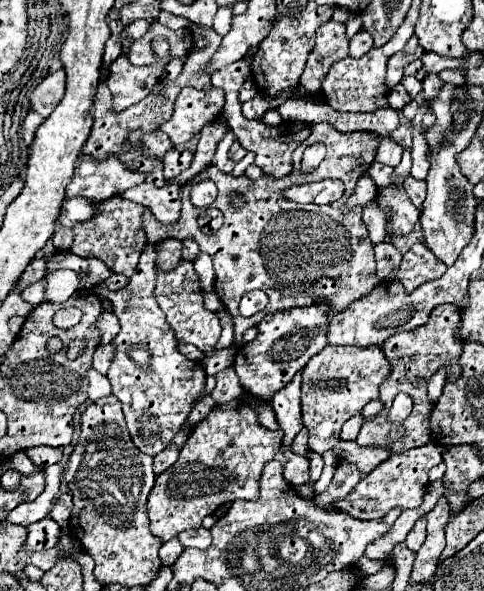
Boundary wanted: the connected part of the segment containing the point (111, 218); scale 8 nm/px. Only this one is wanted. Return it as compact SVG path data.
M110 197L102 203L96 203L94 207L98 209L98 213L90 221L74 225L74 229L72 229L74 243L72 243L70 251L80 257L90 253L90 255L102 259L110 271L130 277L138 265L140 253L144 251L144 247L148 243L146 233L142 229L144 207L134 201L128 201L124 197Z

